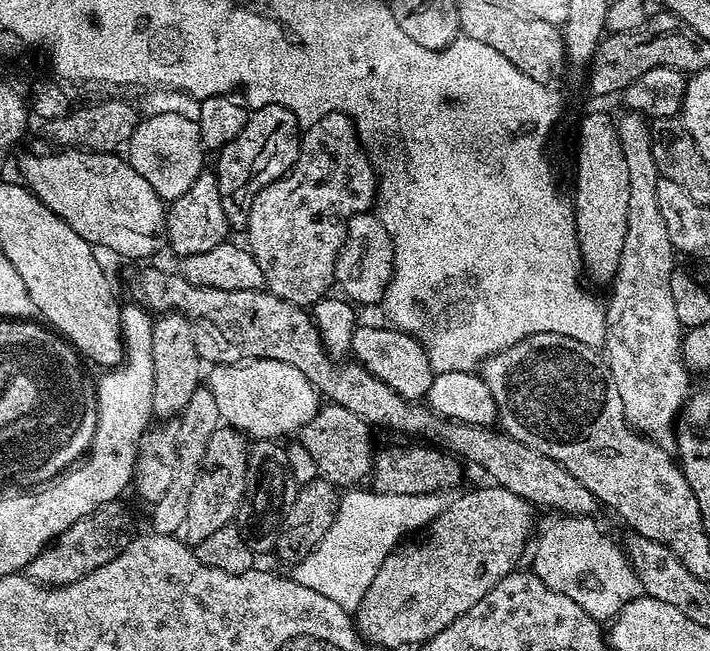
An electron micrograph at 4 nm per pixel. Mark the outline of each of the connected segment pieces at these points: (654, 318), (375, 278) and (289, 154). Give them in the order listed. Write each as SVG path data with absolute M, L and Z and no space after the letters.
M629 111L627 115L619 117L616 129L630 174L630 206L620 265L610 282L612 301L606 304L608 329L603 347L608 348L608 368L618 382L628 423L641 436L668 442L690 395L690 372L680 359L682 329L670 295L670 274L677 267L678 253L670 242L662 210L658 210L658 182L662 177L654 162L653 125L638 112Z
M366 211L348 220L348 237L344 240L343 250L336 263L336 284L345 292L341 293L356 306L379 305L392 282L392 271L395 268L396 254L392 236L386 226L382 226L379 215Z
M269 106L259 108L251 113L244 121L242 134L233 144L221 148L215 157L214 173L218 190L221 192L223 203L247 205L258 189L265 188L272 181L285 175L287 166L295 165L300 153L302 125L289 108Z

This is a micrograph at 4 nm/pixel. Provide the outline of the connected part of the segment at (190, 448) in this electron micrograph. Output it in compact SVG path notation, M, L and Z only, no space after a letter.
M207 386L194 390L194 398L190 398L190 402L186 404L183 412L180 413L178 423L175 425L176 449L178 450L180 471L176 472L174 482L170 484L166 494L162 494L162 498L158 498L158 502L151 505L150 508L150 512L152 512L151 531L155 535L175 536L183 529L186 514L190 507L190 493L194 491L194 482L198 482L198 474L204 465L210 434L214 434L214 430L221 427L221 424L222 419L218 405L211 390Z

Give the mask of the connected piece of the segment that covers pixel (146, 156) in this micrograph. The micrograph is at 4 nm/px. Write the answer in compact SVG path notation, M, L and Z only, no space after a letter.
M178 114L147 117L137 125L126 146L128 164L134 166L134 170L146 178L146 182L150 182L150 186L165 202L182 198L194 186L195 180L205 171L204 156L206 149L200 141L199 123Z

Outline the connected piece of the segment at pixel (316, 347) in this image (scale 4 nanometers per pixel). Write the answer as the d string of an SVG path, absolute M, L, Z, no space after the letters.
M148 268L141 274L136 284L136 296L135 299L149 313L180 312L198 324L200 320L204 336L202 332L202 338L197 339L196 349L201 361L209 365L243 364L245 360L256 359L276 359L289 363L306 376L321 397L358 414L358 418L368 425L381 424L396 432L414 436L422 434L441 440L440 444L445 449L485 468L496 479L493 481L499 487L518 494L534 506L542 504L561 508L564 516L592 516L595 508L598 508L596 496L590 494L590 490L586 490L586 486L582 486L574 474L554 462L554 458L518 442L507 432L445 419L423 403L408 401L368 372L362 364L335 364L320 339L313 313L307 307L286 302L267 290L255 292L203 288L190 283L183 274L171 276L160 268Z

